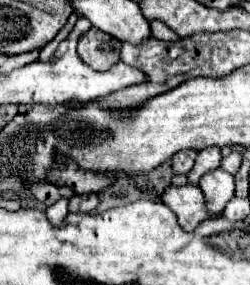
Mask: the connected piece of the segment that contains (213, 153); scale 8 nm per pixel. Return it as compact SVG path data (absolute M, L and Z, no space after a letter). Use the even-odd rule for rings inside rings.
M205 148L197 154L197 160L195 160L195 166L191 168L191 172L187 174L189 182L199 182L199 178L209 172L209 170L215 170L219 168L219 162L221 162L221 154L219 154L219 148Z

